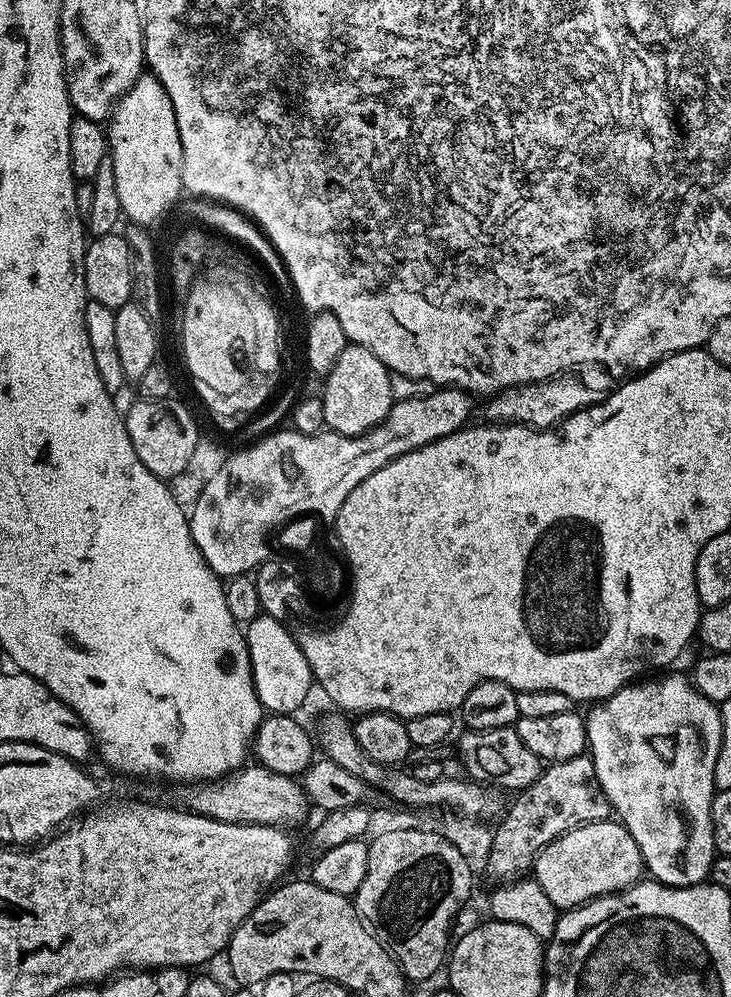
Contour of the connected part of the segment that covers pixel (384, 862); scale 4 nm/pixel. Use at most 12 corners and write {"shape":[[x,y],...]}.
{"shape":[[422,830],[373,835],[357,912],[405,977],[443,969],[469,857]]}

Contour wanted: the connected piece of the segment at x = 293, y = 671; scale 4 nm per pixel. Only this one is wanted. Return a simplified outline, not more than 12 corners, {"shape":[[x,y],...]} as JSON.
{"shape":[[260,612],[244,628],[265,711],[291,715],[314,686],[293,633]]}

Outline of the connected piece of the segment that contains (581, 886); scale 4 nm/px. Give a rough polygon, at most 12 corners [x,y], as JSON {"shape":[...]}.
{"shape":[[615,819],[579,824],[536,856],[557,910],[619,894],[645,871]]}

